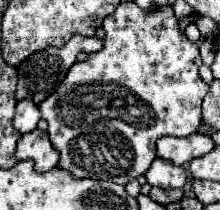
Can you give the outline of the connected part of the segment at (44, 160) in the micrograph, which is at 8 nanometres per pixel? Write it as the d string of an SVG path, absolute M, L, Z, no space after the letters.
M34 129L20 137L18 147L16 147L16 159L20 159L20 161L34 159L36 171L50 171L60 161L56 147L50 145L46 131L40 131L40 129Z

